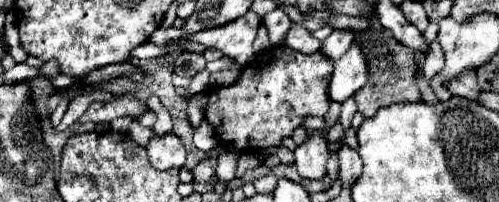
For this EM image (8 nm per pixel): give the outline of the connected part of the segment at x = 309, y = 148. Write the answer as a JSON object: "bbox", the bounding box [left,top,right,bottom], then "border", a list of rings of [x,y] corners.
{"bbox":[295,132,327,180],"border":[[[309,132],[305,142],[295,150],[295,164],[303,178],[319,180],[325,174],[327,164],[327,140],[319,132]]]}

